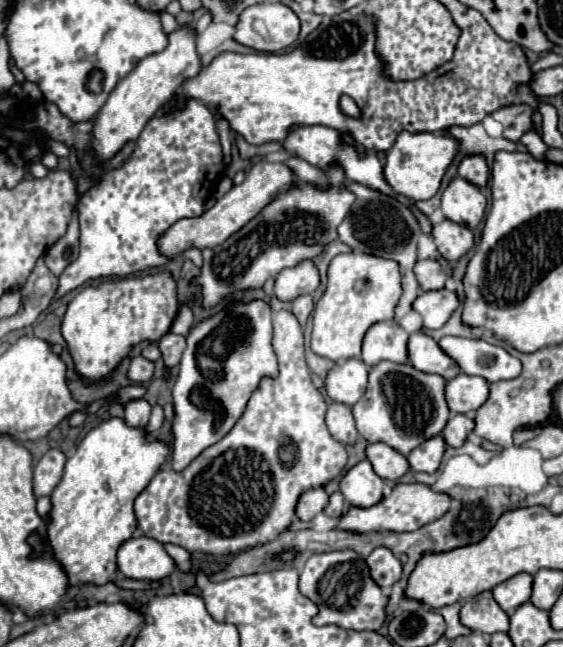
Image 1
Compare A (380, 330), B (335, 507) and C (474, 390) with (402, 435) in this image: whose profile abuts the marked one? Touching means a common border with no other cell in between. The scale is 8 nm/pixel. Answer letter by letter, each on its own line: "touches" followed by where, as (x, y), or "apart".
A: touches (391, 361)
B: apart
C: touches (445, 398)

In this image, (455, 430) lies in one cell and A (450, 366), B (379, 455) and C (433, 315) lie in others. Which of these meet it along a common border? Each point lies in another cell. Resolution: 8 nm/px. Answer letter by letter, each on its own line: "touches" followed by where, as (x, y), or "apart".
A: apart
B: apart
C: apart

